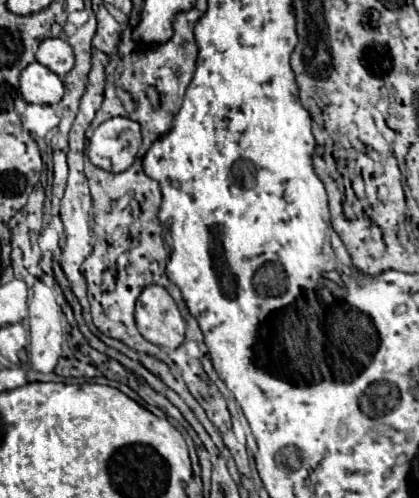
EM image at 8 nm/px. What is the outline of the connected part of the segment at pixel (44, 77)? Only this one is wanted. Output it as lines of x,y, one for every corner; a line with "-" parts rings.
32,62
20,74
20,92
30,104
56,104
64,94
64,84
52,70

